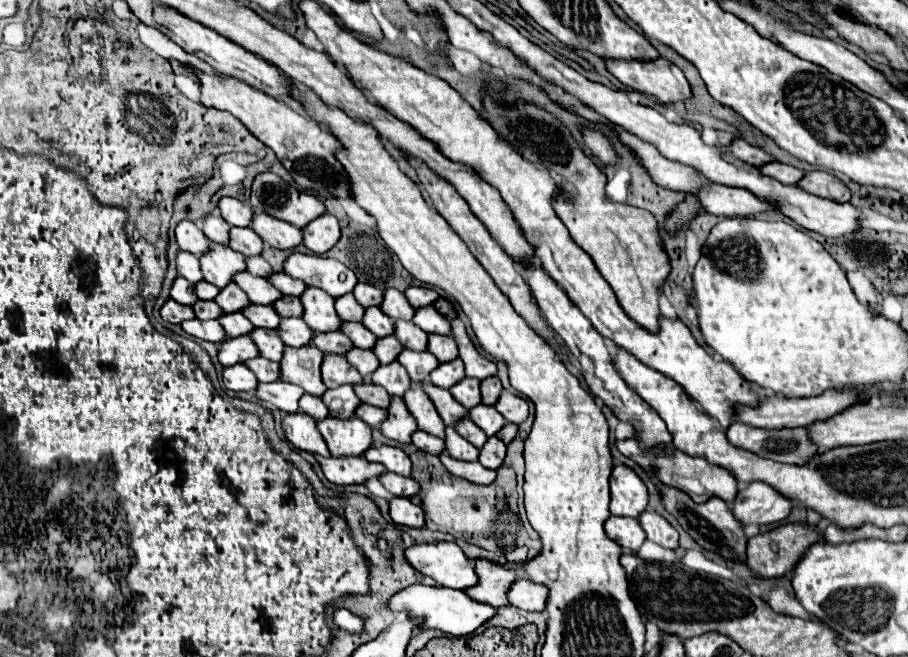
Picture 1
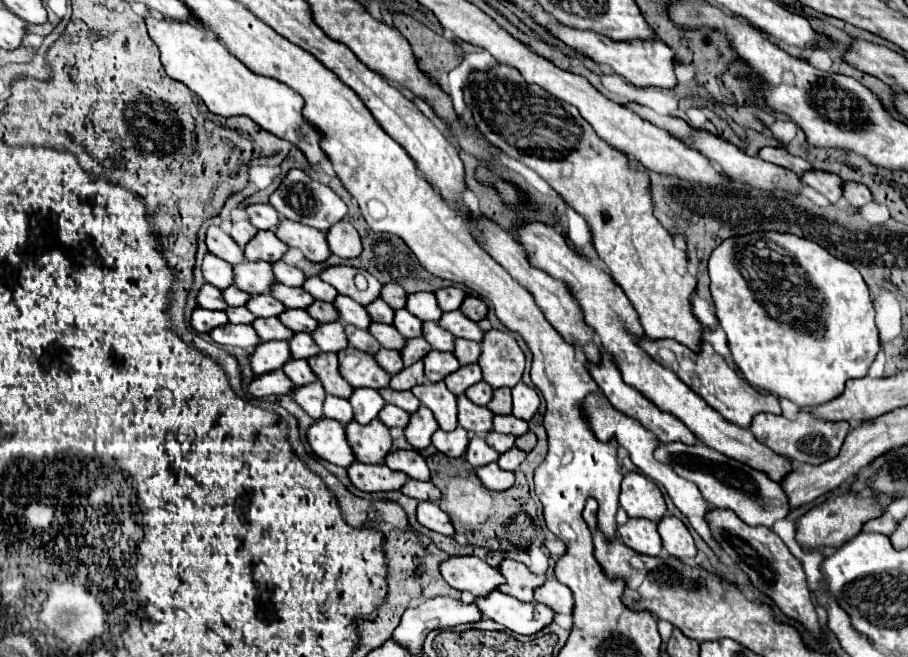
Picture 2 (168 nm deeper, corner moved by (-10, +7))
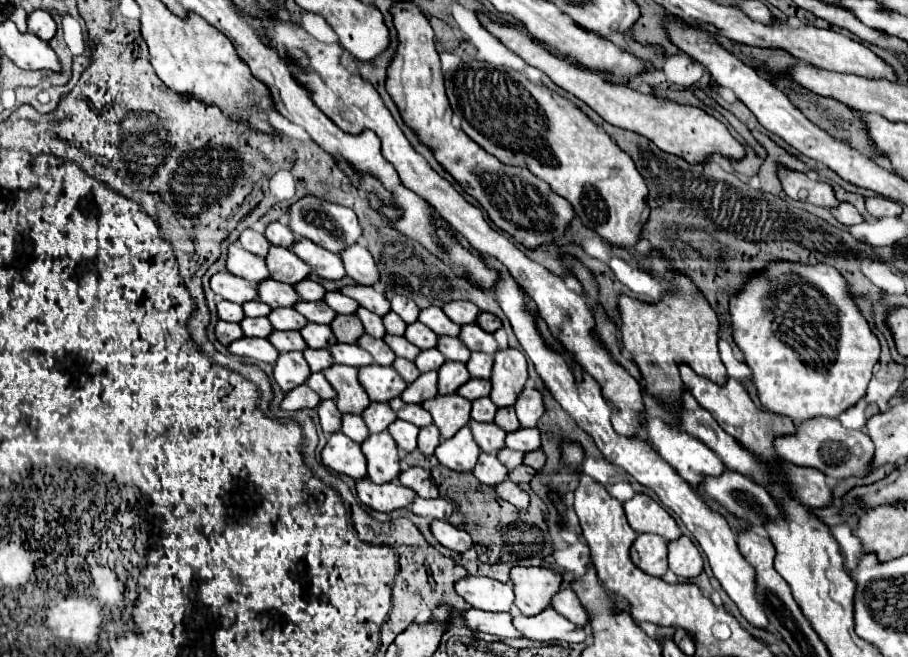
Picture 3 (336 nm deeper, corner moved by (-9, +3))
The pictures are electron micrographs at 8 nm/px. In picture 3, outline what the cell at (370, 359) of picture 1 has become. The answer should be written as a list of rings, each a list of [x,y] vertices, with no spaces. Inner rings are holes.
[[[397,357],[397,359],[393,361],[393,369],[395,369],[407,383],[413,383],[413,381],[419,377],[419,371],[417,371],[417,367],[413,365],[413,361],[407,361],[407,359],[401,359],[401,357]]]

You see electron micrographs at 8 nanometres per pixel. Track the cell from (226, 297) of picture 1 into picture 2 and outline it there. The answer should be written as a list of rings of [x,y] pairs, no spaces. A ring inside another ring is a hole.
[[[270,293],[252,297],[246,307],[248,307],[256,317],[264,317],[264,319],[266,319],[266,317],[278,317],[280,313],[286,311],[286,307],[284,307],[278,299],[274,299]]]

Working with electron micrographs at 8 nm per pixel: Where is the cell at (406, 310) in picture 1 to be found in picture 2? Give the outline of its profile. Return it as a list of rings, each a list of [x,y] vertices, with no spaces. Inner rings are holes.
[[[414,293],[408,295],[406,309],[416,315],[422,321],[438,321],[442,317],[442,309],[436,303],[436,297],[432,293]]]

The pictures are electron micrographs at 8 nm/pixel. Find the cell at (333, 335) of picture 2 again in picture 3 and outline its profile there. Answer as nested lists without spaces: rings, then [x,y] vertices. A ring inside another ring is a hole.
[[[335,343],[335,345],[329,345],[327,349],[329,349],[331,357],[335,359],[335,363],[353,365],[353,367],[361,367],[361,365],[373,363],[373,357],[369,357],[369,353],[365,353],[355,343]]]

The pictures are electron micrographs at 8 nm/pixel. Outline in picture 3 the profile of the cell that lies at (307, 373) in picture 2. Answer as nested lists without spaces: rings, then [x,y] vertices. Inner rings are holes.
[[[311,373],[305,381],[305,385],[309,389],[313,389],[319,397],[329,397],[329,399],[335,399],[335,391],[331,389],[331,385],[327,383],[327,379],[321,375],[321,373]]]

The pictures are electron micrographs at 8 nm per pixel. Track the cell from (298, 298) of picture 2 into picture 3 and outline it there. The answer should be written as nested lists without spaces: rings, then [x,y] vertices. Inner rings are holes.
[[[297,301],[297,305],[293,305],[293,309],[297,313],[301,313],[307,321],[323,323],[323,325],[329,325],[329,321],[333,321],[333,317],[337,315],[323,301]]]

